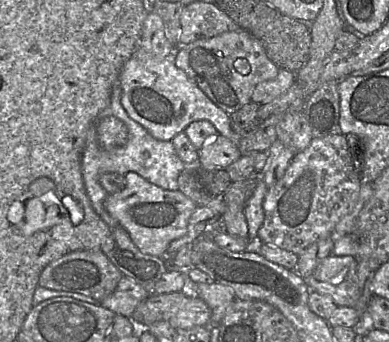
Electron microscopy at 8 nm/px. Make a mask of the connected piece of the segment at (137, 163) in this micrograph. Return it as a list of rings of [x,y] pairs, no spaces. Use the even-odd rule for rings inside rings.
[[[119,85],[113,87],[110,103],[101,113],[101,118],[114,116],[121,120],[128,129],[128,140],[120,147],[114,149],[102,148],[97,140],[96,124],[88,130],[87,140],[81,157],[81,171],[84,187],[92,207],[102,220],[111,228],[118,225],[105,210],[104,201],[108,193],[100,185],[99,177],[106,172],[116,172],[125,175],[128,172],[136,172],[147,181],[166,190],[178,190],[178,176],[185,169],[186,164],[178,156],[172,141],[163,141],[154,138],[141,124],[129,117],[120,102],[121,89]]]

